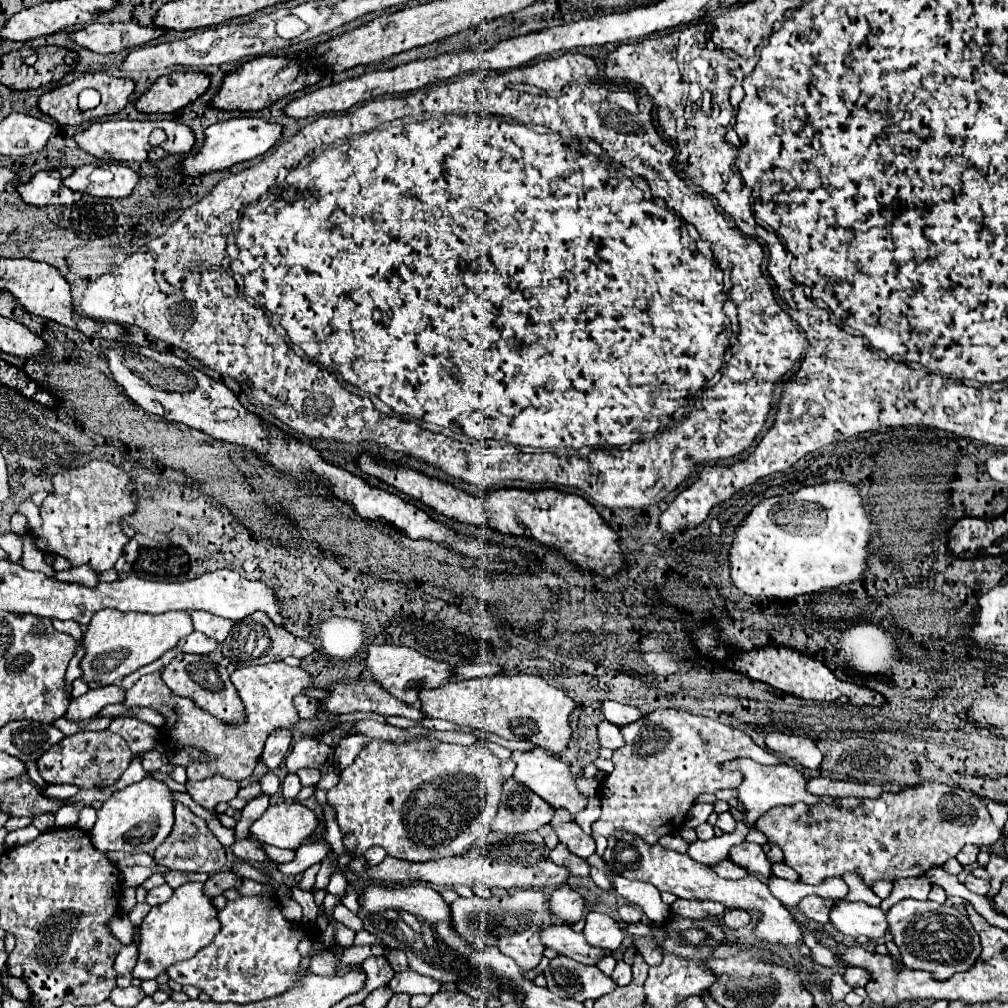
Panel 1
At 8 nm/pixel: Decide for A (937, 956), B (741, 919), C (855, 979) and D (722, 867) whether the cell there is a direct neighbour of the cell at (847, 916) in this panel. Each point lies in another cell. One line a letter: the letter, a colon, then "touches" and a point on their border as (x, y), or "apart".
A: touches (886, 921)
B: apart
C: apart
D: apart

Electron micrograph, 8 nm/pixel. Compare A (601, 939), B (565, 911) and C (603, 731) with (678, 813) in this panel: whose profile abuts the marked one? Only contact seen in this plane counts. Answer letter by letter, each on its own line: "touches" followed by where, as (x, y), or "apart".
A: apart
B: apart
C: touches (622, 739)

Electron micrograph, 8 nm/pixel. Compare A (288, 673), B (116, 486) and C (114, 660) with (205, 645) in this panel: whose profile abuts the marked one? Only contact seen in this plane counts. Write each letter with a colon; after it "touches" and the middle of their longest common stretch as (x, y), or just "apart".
A: apart
B: apart
C: touches (183, 637)

